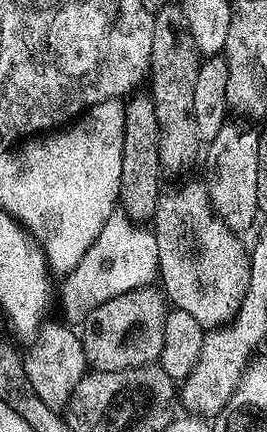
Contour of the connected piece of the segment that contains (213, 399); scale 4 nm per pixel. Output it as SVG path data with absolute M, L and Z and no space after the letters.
M238 324L207 329L202 335L200 352L196 356L193 366L186 371L180 382L180 400L182 396L182 406L186 409L183 411L190 416L218 414L220 408L233 394L235 384L251 357L249 354L250 342L248 339L242 338L242 330Z

